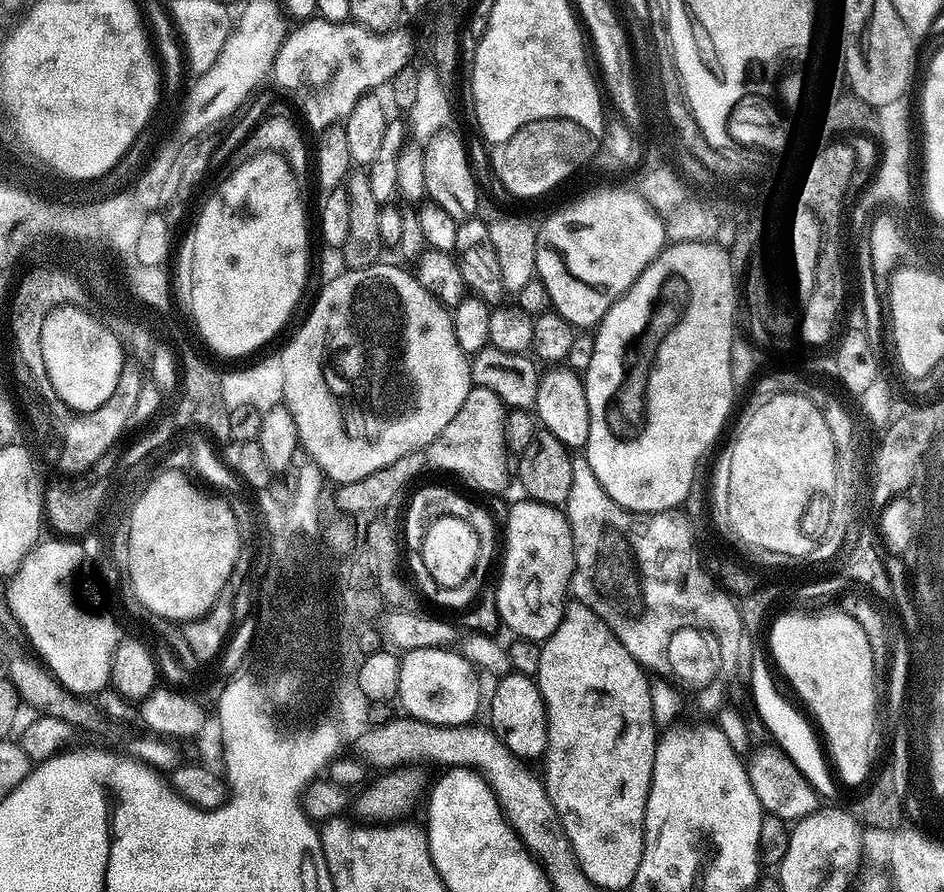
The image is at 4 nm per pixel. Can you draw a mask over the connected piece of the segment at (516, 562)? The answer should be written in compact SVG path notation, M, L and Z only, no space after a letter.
M520 498L508 512L508 540L506 536L502 544L502 564L503 560L504 569L500 572L500 585L496 588L495 615L513 632L513 637L537 642L547 640L554 630L558 630L558 622L562 622L576 569L574 538L567 515L557 505Z

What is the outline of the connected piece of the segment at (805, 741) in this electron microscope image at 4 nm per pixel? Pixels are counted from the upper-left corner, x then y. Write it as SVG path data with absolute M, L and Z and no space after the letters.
M756 654L752 659L750 675L750 683L752 682L751 707L761 716L761 720L774 744L789 756L791 765L798 770L799 775L803 777L810 789L814 790L820 798L835 797L832 795L836 792L835 782L837 783L837 781L829 769L826 752L822 747L821 737L818 735L813 721L795 703L792 705L780 693L780 688L776 685L777 677L774 675L773 665L770 663L769 657L764 656Z

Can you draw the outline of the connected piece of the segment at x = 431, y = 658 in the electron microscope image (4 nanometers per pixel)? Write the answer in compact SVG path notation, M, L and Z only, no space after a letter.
M451 648L410 649L400 656L398 704L409 716L431 724L471 724L480 708L477 669L459 651Z

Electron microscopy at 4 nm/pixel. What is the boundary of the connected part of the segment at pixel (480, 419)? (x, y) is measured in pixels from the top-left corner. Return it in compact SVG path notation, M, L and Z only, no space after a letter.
M473 386L470 394L466 394L466 402L462 402L462 410L450 418L450 426L446 426L446 430L442 430L442 434L428 445L427 467L465 476L474 487L484 492L502 491L508 484L508 472L510 476L507 426L508 412L498 394L494 394L494 390Z

